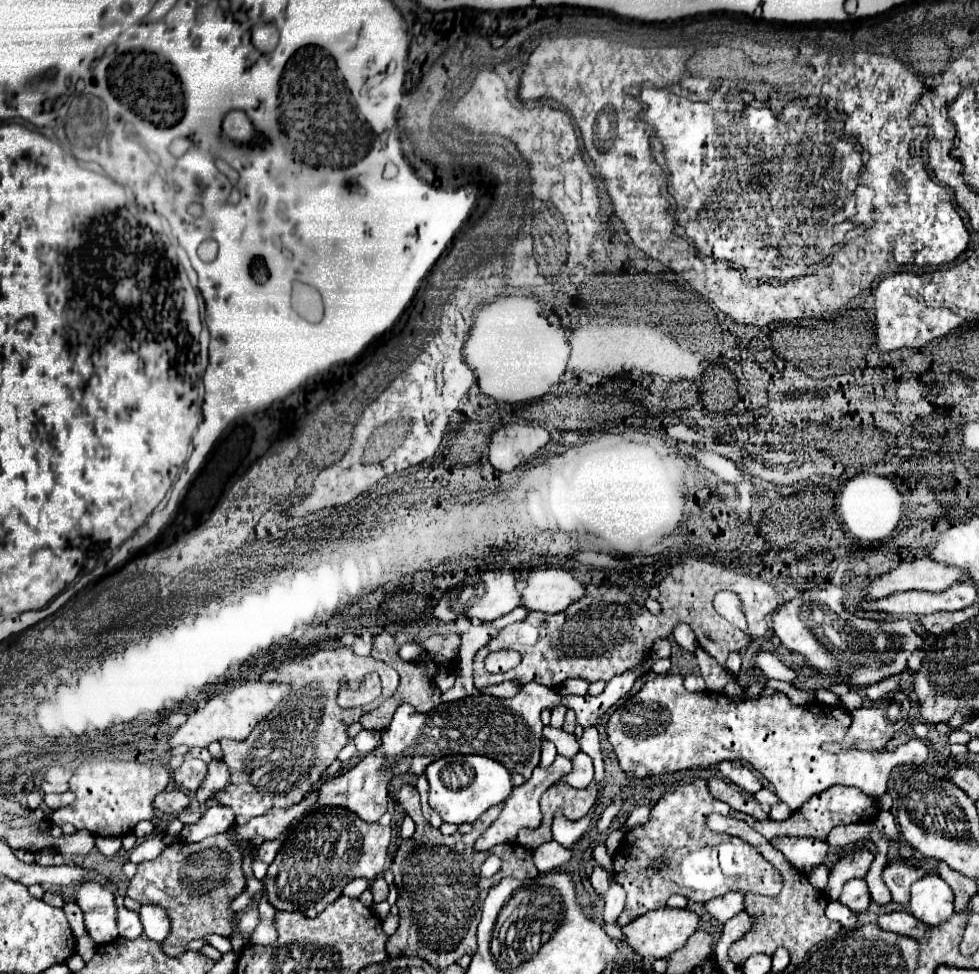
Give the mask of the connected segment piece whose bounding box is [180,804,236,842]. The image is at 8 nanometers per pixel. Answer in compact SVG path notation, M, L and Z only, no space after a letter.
M212 804L200 822L182 828L180 838L186 842L200 842L208 836L226 832L234 822L236 822L236 818L232 814L232 808L228 808L224 804Z

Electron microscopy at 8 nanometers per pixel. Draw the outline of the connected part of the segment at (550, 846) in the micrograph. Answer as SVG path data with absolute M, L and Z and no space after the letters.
M556 840L544 843L532 852L534 864L536 864L536 868L540 872L550 872L550 870L566 864L571 859L571 856L572 850L564 848L564 846L558 846Z

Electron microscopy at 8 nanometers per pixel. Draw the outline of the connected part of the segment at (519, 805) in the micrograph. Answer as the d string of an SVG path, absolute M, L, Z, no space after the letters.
M556 756L556 760L552 762L550 768L536 768L532 778L528 782L524 782L522 786L516 786L510 794L510 798L506 798L504 802L504 808L500 812L500 816L496 818L496 822L492 822L492 826L484 832L478 840L474 847L478 851L487 851L496 846L496 844L512 844L516 842L516 834L520 828L528 826L528 828L536 828L542 820L542 814L540 814L540 806L538 806L538 800L540 796L548 790L548 786L552 786L556 780L560 780L564 774L568 774L572 770L572 760L570 758L564 758L564 756Z

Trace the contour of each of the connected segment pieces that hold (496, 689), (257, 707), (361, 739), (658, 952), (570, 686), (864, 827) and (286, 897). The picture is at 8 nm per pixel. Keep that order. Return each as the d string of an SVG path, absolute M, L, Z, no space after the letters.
M508 680L508 682L496 684L496 686L488 686L488 688L480 690L480 692L482 692L482 694L492 694L492 696L498 696L498 698L512 698L520 688L522 688L520 682Z
M244 682L226 694L210 698L204 704L204 708L192 712L188 720L172 734L170 746L186 744L206 748L210 742L218 742L222 738L244 740L258 726L258 722L262 722L268 716L268 712L272 712L288 694L290 686L282 682Z
M362 729L354 738L354 743L358 752L362 756L370 754L372 750L376 750L380 746L380 732L374 732L374 730Z
M660 908L660 910L652 910L640 918L636 918L634 922L630 922L628 926L624 926L624 934L628 944L644 958L668 958L672 952L680 950L686 946L688 938L700 928L700 914L696 914L694 910L688 908Z
M566 680L558 688L558 694L578 694L578 696L584 696L584 694L588 694L588 682L584 682L584 680Z
M872 822L835 827L828 835L827 842L829 845L844 848L862 838L870 838L870 840L876 838L876 826Z
M324 806L304 816L284 840L274 862L268 866L264 878L268 902L276 910L302 910L308 918L314 918L328 908L342 888L362 876L370 882L382 874L390 846L390 826L378 822L362 822L358 814L342 806Z

